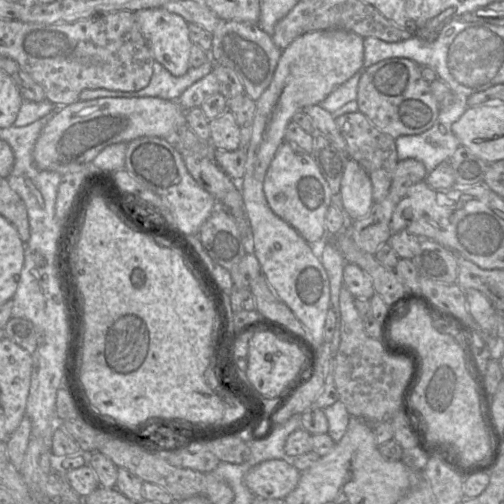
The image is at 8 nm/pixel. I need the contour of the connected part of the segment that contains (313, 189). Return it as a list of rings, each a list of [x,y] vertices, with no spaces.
[[[283,142],[268,167],[263,182],[263,191],[272,211],[290,224],[308,243],[326,239],[325,216],[332,205],[332,191],[310,153],[295,144]]]

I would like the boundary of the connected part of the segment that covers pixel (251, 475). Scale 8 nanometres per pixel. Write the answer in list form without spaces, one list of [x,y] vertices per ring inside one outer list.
[[[269,459],[255,465],[246,475],[251,492],[264,499],[285,499],[297,486],[301,471],[283,459]]]

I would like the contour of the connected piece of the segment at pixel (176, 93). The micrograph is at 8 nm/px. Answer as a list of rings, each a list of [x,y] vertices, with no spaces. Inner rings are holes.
[[[209,59],[205,64],[190,68],[182,76],[172,75],[166,68],[155,61],[149,84],[138,91],[115,91],[103,88],[86,89],[79,95],[79,100],[92,100],[102,97],[158,97],[166,100],[178,100],[180,95],[196,81],[213,71],[215,63]]]

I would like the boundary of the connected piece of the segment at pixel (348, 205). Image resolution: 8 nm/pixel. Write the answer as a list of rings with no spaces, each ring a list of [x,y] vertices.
[[[350,160],[340,187],[342,209],[351,219],[366,216],[374,204],[372,183],[368,173],[356,161]]]

